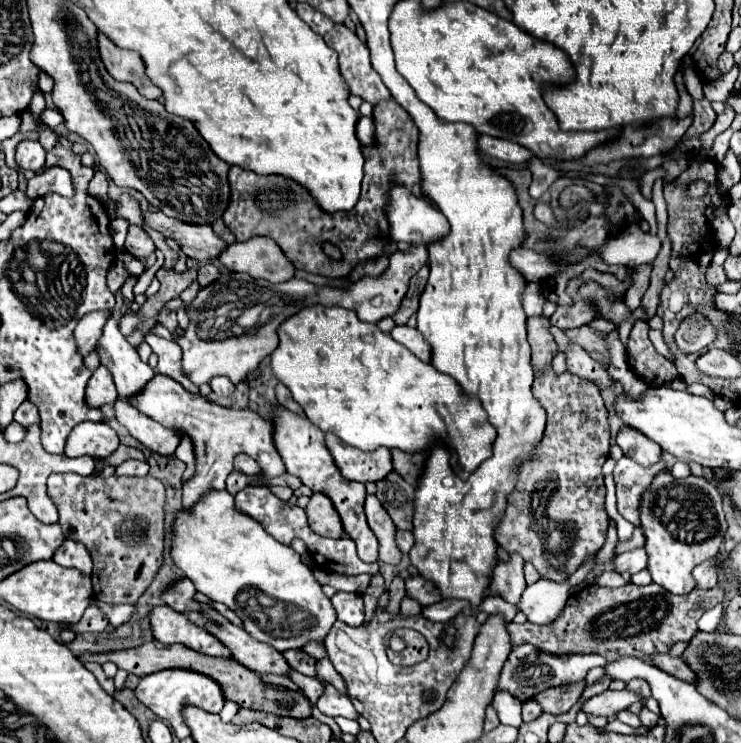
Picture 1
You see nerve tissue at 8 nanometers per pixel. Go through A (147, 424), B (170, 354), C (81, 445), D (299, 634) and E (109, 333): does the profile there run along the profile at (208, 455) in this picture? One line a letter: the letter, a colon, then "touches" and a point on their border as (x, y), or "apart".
A: touches (154, 420)
B: touches (174, 379)
C: apart
D: touches (202, 495)
E: touches (142, 387)

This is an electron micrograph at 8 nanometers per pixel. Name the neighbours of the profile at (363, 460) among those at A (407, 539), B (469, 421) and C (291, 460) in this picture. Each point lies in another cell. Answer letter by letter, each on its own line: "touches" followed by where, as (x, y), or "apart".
A: apart
B: touches (354, 445)
C: touches (336, 465)

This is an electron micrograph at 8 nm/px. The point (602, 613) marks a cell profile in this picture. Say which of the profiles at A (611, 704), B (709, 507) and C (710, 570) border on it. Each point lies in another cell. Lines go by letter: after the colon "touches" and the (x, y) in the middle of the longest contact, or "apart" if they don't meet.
A: apart
B: touches (670, 591)
C: touches (706, 589)

